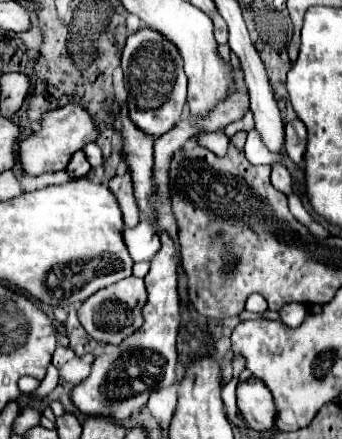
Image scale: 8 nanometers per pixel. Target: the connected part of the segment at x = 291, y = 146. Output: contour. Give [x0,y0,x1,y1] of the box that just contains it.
[285,119,307,167]

